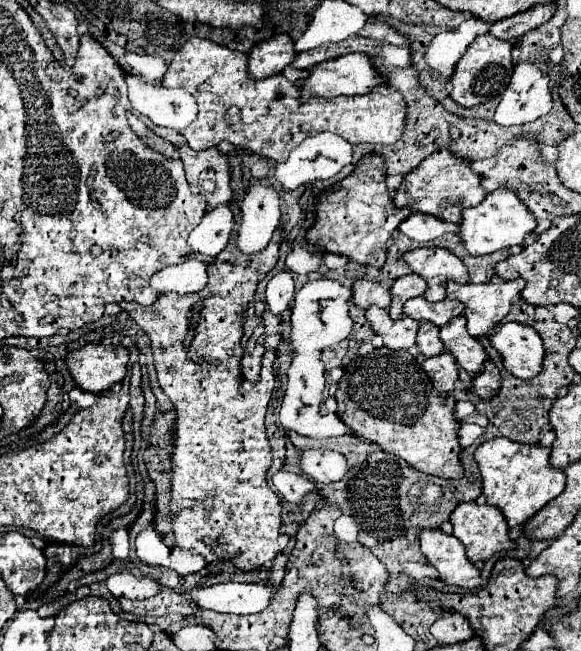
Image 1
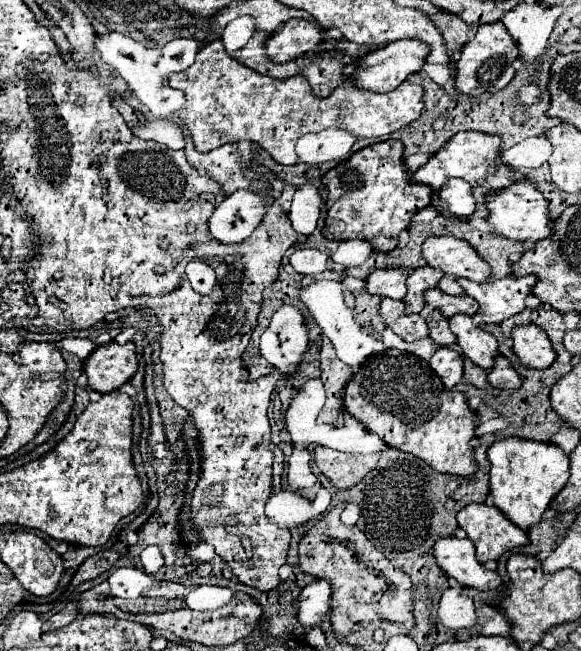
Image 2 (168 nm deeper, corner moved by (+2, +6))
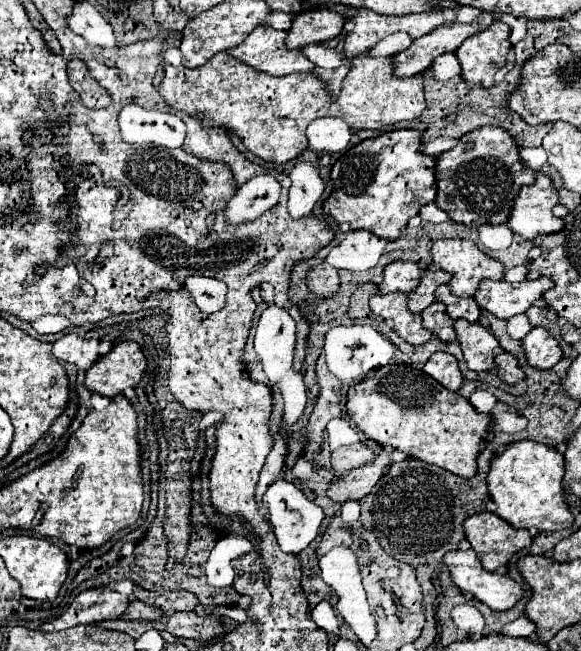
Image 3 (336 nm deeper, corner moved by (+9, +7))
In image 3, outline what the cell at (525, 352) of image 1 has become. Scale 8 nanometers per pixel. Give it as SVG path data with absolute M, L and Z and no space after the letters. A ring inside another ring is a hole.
M532 328L522 344L528 362L538 370L550 370L562 358L562 348L558 340L544 328Z

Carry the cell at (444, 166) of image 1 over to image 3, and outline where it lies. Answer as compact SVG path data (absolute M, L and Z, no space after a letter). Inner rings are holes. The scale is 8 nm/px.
M484 126L464 134L456 148L438 156L436 178L440 182L446 182L446 200L440 208L448 212L464 208L464 216L450 216L450 220L466 226L482 226L506 224L510 218L510 206L514 206L518 190L534 182L536 174L522 164L520 146L504 128ZM448 198L458 198L458 206L446 206Z

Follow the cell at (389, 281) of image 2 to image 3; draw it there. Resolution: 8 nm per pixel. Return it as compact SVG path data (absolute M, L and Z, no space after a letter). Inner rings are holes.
M396 260L384 268L384 282L378 284L380 294L392 294L392 292L412 292L420 278L424 274L424 268L420 268L416 262L410 260Z

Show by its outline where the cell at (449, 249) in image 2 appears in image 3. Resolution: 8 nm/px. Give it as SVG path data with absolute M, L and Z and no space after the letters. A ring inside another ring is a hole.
M436 240L432 260L454 276L450 288L456 296L474 296L486 278L504 280L504 264L484 254L472 240Z

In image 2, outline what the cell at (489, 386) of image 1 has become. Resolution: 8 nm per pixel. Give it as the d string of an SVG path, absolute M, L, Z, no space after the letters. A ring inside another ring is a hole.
M497 355L497 357L495 357L495 365L493 365L493 369L489 371L487 381L489 381L495 389L503 389L503 387L519 389L519 385L521 385L519 375L511 369L509 361L507 361L507 359L503 359L501 355Z

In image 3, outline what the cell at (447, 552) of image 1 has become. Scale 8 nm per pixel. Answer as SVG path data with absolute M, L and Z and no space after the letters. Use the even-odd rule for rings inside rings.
M470 548L470 550L456 550L456 552L448 552L444 556L444 564L450 568L450 574L452 574L452 580L454 584L462 590L462 592L470 592L476 600L484 602L486 606L490 606L492 610L498 610L498 612L504 612L504 610L510 610L514 608L522 598L524 598L524 590L518 582L514 582L510 576L506 574L498 574L498 572L488 572L484 570L480 558L476 556L476 552Z

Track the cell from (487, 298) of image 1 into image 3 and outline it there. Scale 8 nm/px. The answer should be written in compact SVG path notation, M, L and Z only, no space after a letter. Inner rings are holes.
M538 278L538 280L524 280L524 282L496 282L496 280L484 280L474 294L474 300L480 308L492 312L496 318L508 320L516 314L526 312L536 300L542 298L546 290L550 290L554 282L550 278Z

